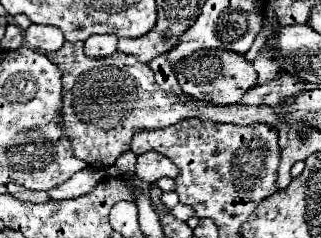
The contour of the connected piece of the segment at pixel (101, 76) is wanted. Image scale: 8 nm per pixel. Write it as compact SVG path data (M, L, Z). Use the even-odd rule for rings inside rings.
M64 42L64 46L56 52L50 52L48 58L62 72L62 120L72 142L74 156L84 160L94 170L112 166L120 154L128 152L132 136L138 134L138 130L158 130L184 118L200 118L238 126L268 124L278 130L280 118L270 106L210 106L210 102L198 102L192 98L184 104L176 96L168 96L154 82L154 74L148 64L138 62L134 56L116 52L108 58L88 58L82 48L84 42Z

